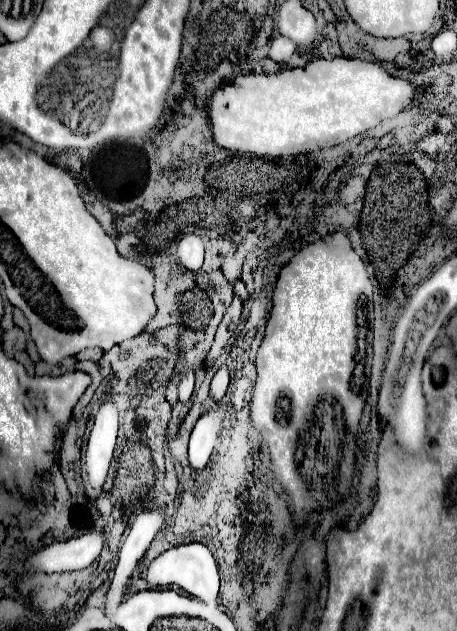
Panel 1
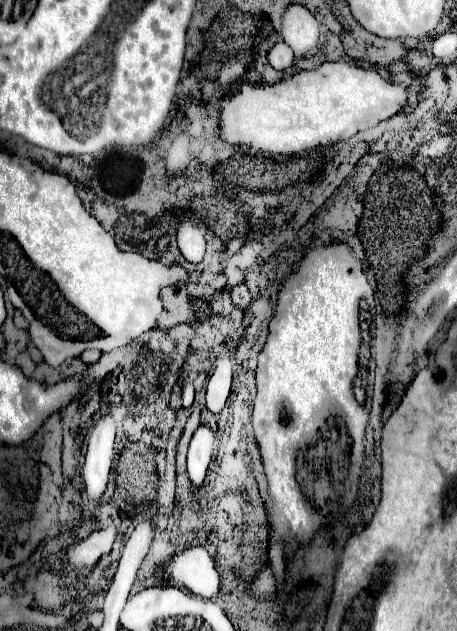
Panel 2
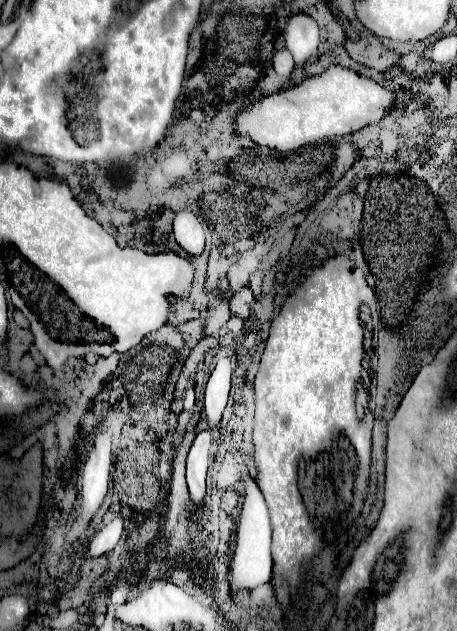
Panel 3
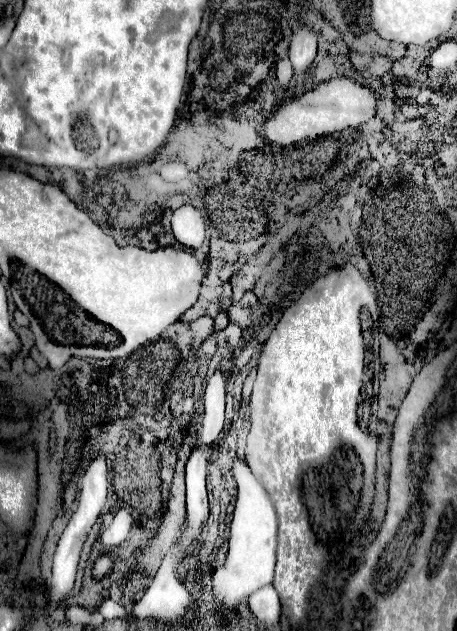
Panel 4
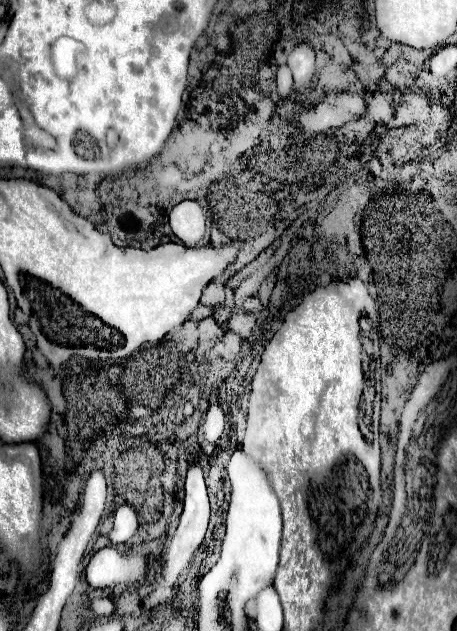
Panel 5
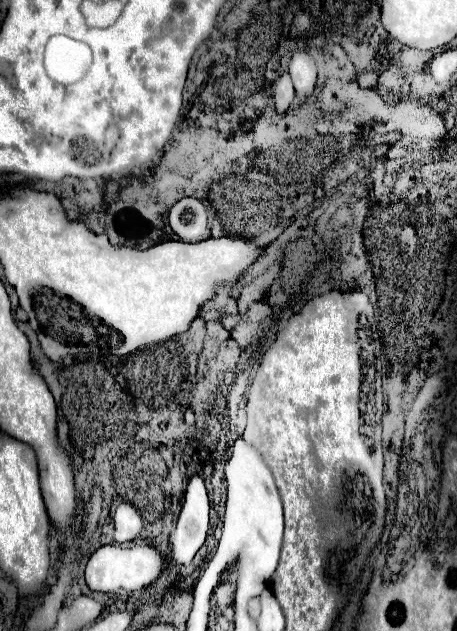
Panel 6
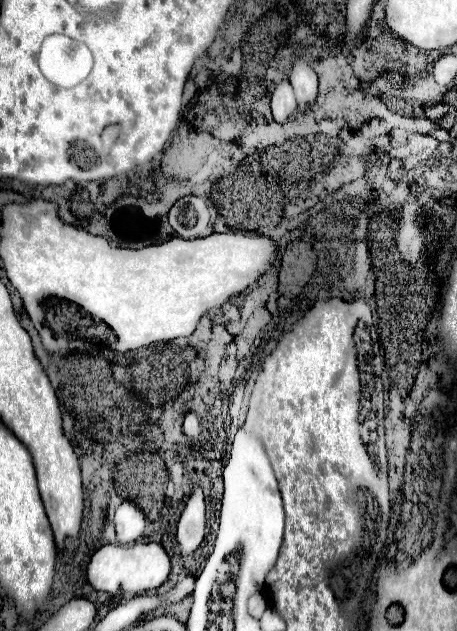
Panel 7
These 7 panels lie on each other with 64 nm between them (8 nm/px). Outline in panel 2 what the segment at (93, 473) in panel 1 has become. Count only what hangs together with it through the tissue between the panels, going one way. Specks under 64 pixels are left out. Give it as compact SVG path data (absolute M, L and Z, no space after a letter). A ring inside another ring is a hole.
M110 414L102 416L90 430L86 460L82 466L82 480L86 486L88 500L92 500L94 504L100 502L100 496L106 490L106 482L110 476L110 464L114 458L114 452L112 452L114 436L116 436L116 426Z

